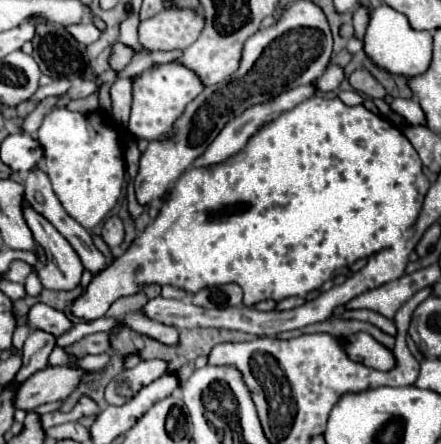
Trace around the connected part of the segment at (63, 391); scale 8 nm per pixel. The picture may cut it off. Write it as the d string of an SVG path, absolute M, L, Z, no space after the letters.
M47 366L39 370L21 386L21 394L17 394L17 408L31 412L35 406L65 400L83 378L83 368L69 368L69 366Z

